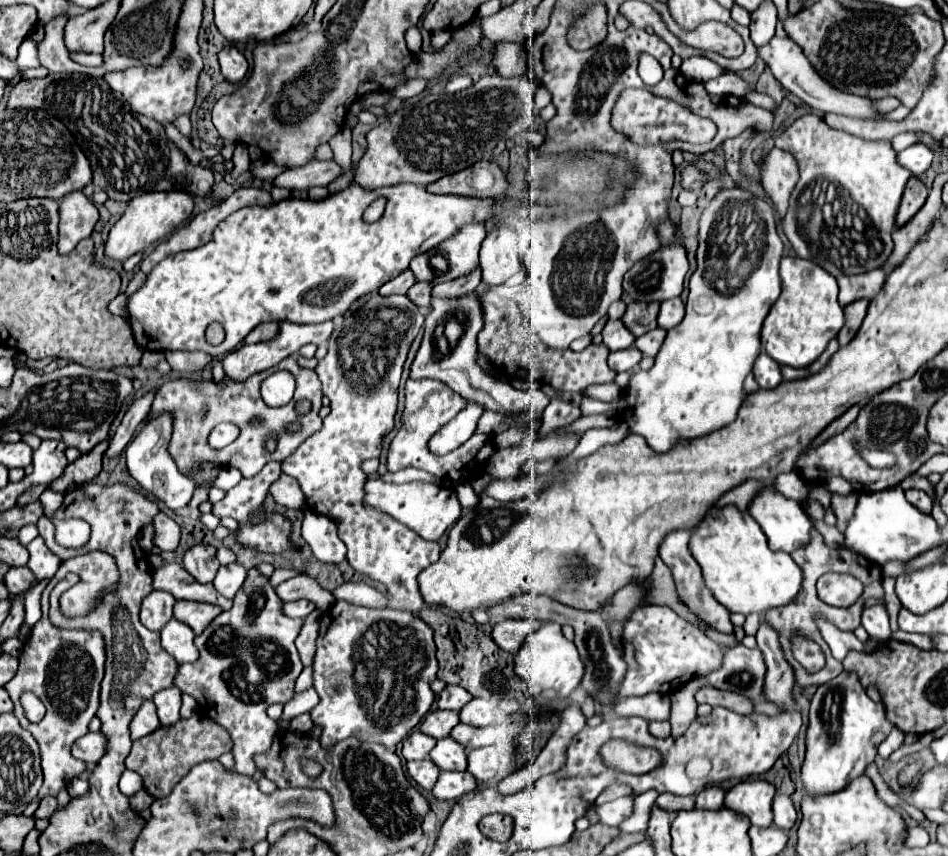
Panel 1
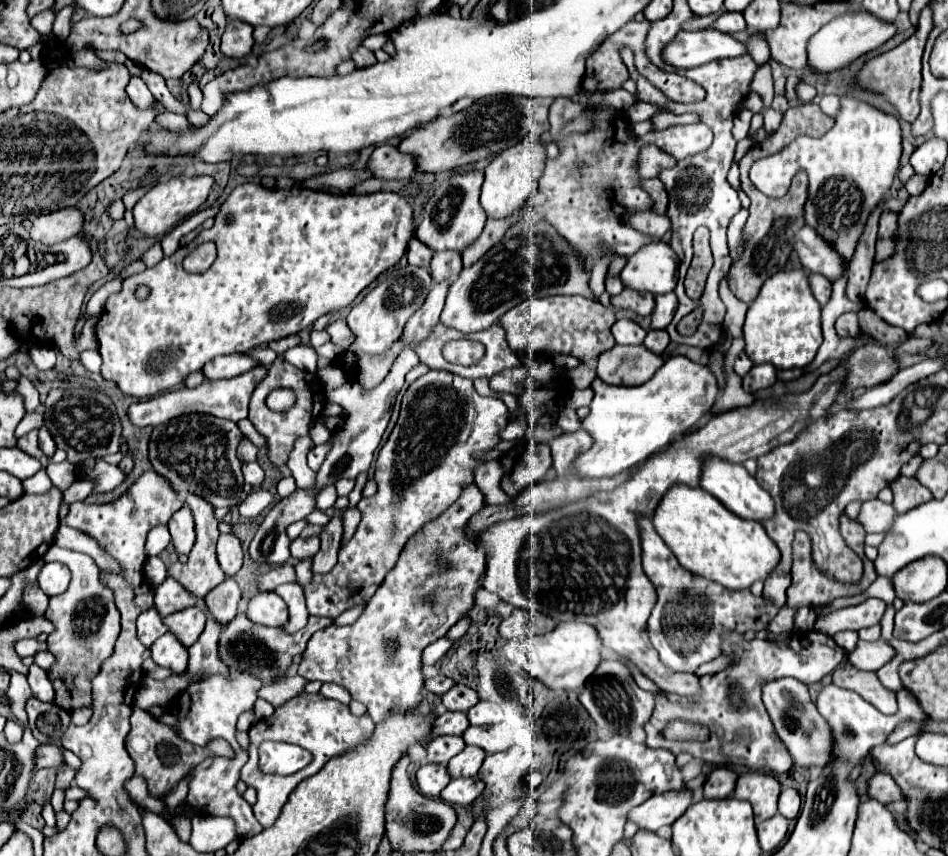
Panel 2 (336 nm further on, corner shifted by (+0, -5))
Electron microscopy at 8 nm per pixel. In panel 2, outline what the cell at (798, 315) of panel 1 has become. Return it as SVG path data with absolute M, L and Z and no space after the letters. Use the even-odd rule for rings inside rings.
M782 269L774 273L762 285L760 295L748 307L744 323L746 355L756 363L744 381L748 393L768 389L776 383L776 369L806 367L814 361L818 347L822 345L822 319L820 305L812 295L808 273L804 269ZM762 363L762 365L760 365ZM770 363L774 367L770 367Z

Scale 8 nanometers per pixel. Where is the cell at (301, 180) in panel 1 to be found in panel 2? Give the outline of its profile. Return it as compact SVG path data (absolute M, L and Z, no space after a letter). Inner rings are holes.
M386 143L378 145L372 151L364 169L378 179L408 179L414 175L416 165L412 155L404 155L396 147Z

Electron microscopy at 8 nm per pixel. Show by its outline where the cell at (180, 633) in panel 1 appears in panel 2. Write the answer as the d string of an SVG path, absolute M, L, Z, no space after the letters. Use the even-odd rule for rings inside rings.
M170 633L162 635L160 639L154 641L150 651L152 651L152 659L158 665L168 667L174 673L182 673L188 665L188 649L182 643L178 643L176 635L170 635Z

